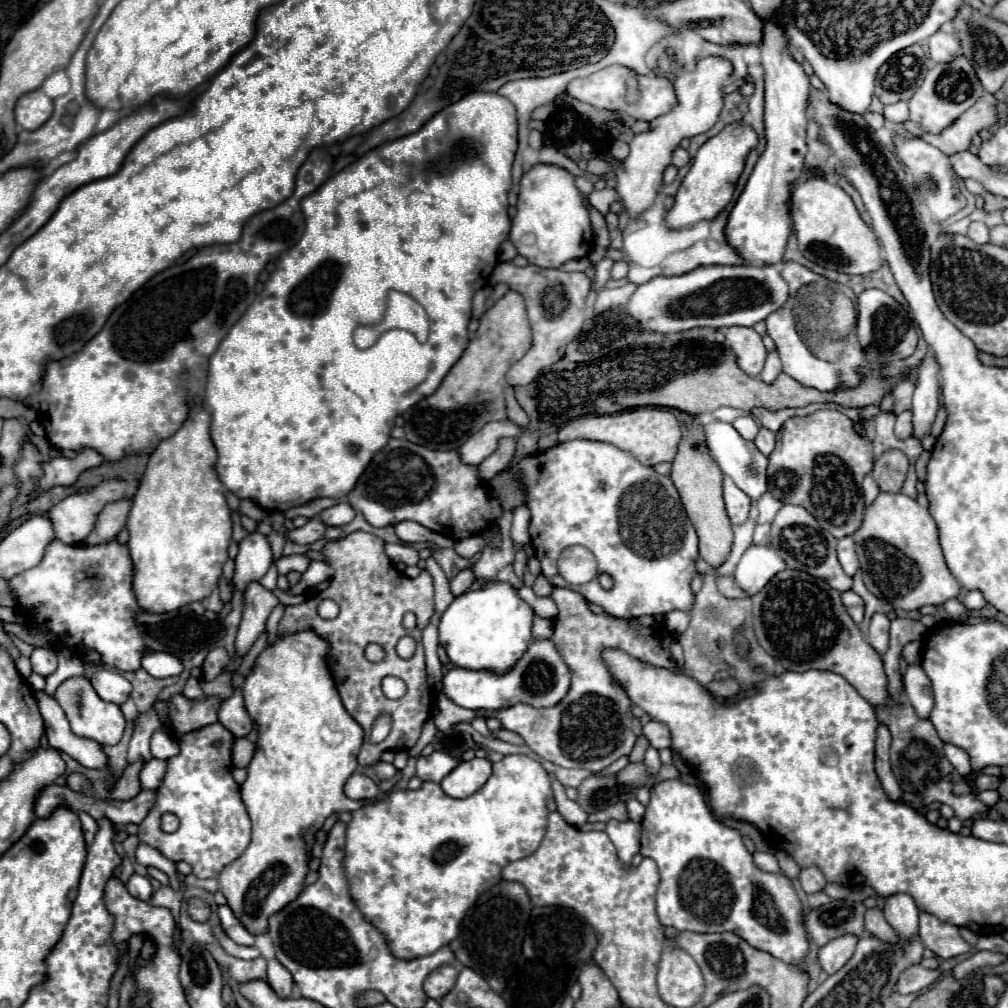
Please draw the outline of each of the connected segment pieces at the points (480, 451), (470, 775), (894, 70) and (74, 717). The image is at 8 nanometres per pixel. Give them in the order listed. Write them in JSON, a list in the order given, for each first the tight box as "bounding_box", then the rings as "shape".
[{"bounding_box":[459,420,521,464],"shape":[[[513,420],[489,422],[459,448],[461,460],[465,464],[479,464],[497,450],[499,440],[519,438],[519,434],[521,434],[521,428]]]},{"bounding_box":[441,758,491,798],"shape":[[[473,758],[461,762],[457,768],[443,778],[441,788],[451,798],[467,798],[475,794],[491,776],[491,760],[487,758]]]},{"bounding_box":[875,44,923,104],"shape":[[[919,44],[893,54],[877,72],[875,96],[883,104],[909,100],[923,82],[923,60]]]},{"bounding_box":[55,676,125,746],"shape":[[[81,676],[81,678],[69,678],[65,680],[57,690],[55,690],[55,700],[59,702],[59,706],[65,710],[67,714],[67,720],[71,724],[71,730],[79,736],[79,738],[89,738],[89,740],[95,740],[97,744],[101,746],[113,746],[121,740],[123,736],[123,730],[125,730],[125,718],[121,714],[121,708],[111,704],[111,702],[105,702],[101,700],[91,682]]]}]

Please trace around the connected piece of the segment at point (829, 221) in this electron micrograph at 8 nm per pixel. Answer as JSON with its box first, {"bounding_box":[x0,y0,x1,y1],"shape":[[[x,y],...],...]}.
{"bounding_box":[791,176,885,276],"shape":[[[817,176],[809,180],[799,180],[791,196],[791,210],[799,250],[807,260],[849,276],[871,274],[883,266],[885,260],[881,254],[877,234],[861,218],[851,196],[835,182]]]}

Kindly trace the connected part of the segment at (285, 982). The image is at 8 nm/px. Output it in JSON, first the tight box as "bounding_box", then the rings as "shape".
{"bounding_box":[267,960,293,998],"shape":[[[269,960],[267,962],[267,982],[271,984],[271,988],[281,996],[281,998],[289,998],[293,992],[293,976],[291,972],[279,962],[279,960]]]}

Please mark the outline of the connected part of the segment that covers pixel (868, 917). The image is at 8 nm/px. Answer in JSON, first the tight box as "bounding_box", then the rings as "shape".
{"bounding_box":[865,908,899,944],"shape":[[[879,908],[867,910],[867,914],[865,914],[865,930],[871,936],[883,940],[883,942],[891,942],[891,944],[899,942],[899,936],[895,934],[895,930],[891,930],[891,926],[887,924],[887,920],[885,920],[885,916],[883,916],[883,912]]]}

